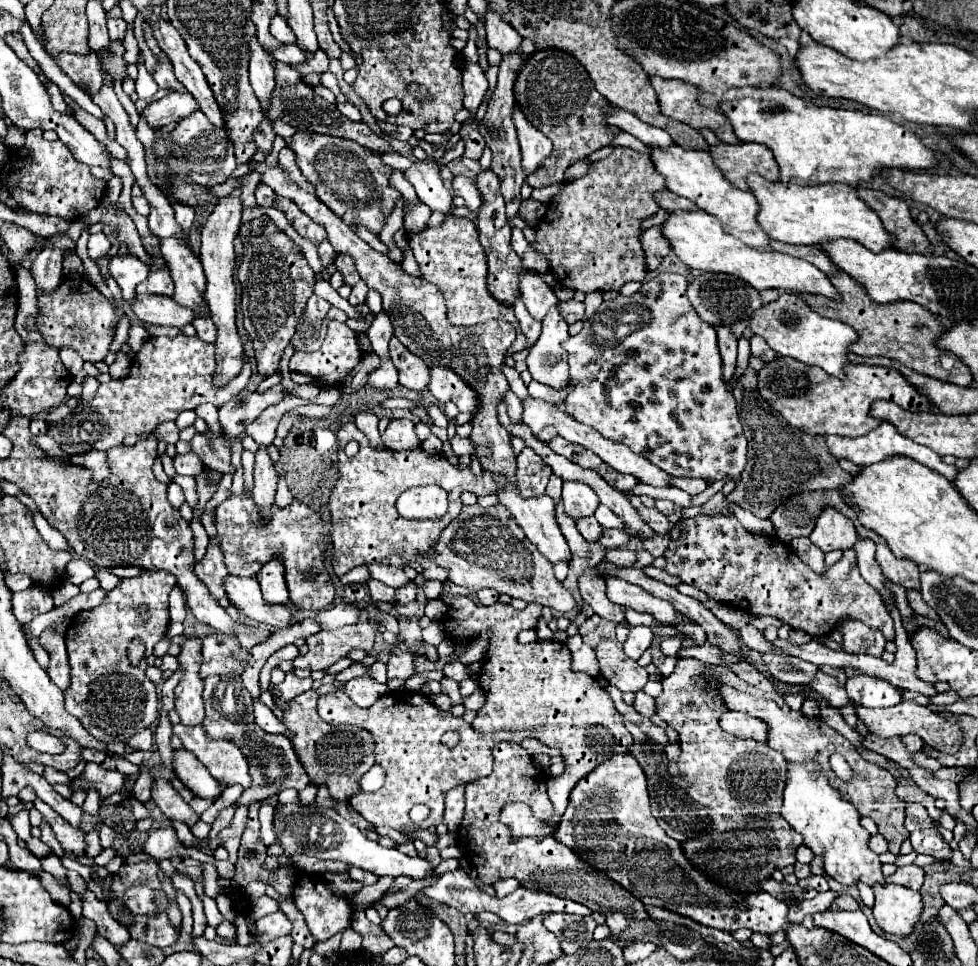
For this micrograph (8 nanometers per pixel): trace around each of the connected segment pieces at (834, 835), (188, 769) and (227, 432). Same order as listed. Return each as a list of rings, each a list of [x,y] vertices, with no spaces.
[[[788,762],[788,782],[784,788],[784,804],[782,804],[782,818],[804,836],[804,844],[814,852],[814,854],[824,854],[824,870],[828,876],[832,876],[834,880],[838,880],[840,884],[856,884],[858,880],[862,880],[864,884],[882,884],[884,876],[882,876],[882,862],[878,860],[878,854],[874,854],[868,848],[868,840],[870,834],[860,826],[860,816],[854,810],[854,806],[846,800],[840,798],[840,794],[830,786],[828,778],[824,776],[824,770],[820,770],[820,766],[816,762]]]
[[[184,748],[174,750],[174,774],[198,798],[206,798],[206,800],[216,802],[222,796],[220,782],[194,758],[194,754],[186,752]]]
[[[272,386],[266,392],[242,390],[236,398],[232,398],[228,404],[220,408],[220,424],[224,428],[224,436],[238,438],[244,432],[244,428],[260,416],[264,408],[276,404],[286,394],[288,392],[282,386]]]

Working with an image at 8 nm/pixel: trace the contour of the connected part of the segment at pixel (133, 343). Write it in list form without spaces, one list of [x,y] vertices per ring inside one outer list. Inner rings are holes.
[[[140,324],[130,326],[130,338],[128,338],[128,344],[130,344],[130,348],[132,348],[134,352],[136,352],[138,346],[142,346],[146,340],[148,340],[148,332],[146,332],[144,326],[140,326]]]

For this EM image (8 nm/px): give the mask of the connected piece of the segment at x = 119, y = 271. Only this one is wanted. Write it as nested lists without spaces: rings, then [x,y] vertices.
[[[114,256],[110,260],[110,274],[114,276],[114,280],[118,282],[118,286],[122,288],[122,296],[128,304],[132,304],[134,298],[134,288],[136,284],[144,282],[150,276],[150,268],[140,262],[136,256]]]

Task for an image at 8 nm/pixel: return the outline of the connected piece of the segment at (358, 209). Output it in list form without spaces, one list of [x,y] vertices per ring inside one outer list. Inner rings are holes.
[[[296,130],[290,148],[296,154],[296,164],[304,178],[314,184],[316,196],[334,214],[338,214],[348,226],[366,226],[372,234],[380,234],[386,216],[394,210],[400,192],[390,184],[394,168],[384,164],[382,156],[350,142],[346,138],[334,138],[326,134],[314,134],[310,130]]]

